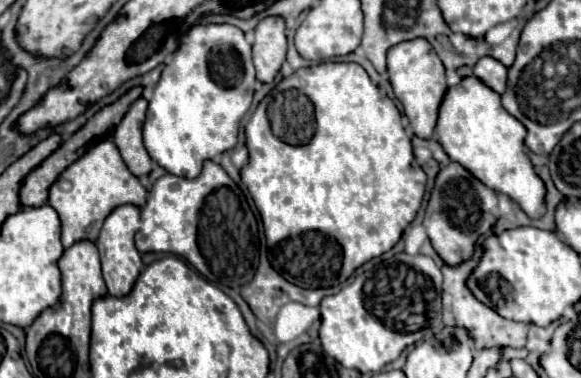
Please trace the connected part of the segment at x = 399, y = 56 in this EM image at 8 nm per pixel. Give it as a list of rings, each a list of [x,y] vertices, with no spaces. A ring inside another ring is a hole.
[[[417,37],[417,39],[393,45],[387,51],[387,73],[389,73],[393,93],[401,101],[403,111],[409,119],[411,131],[425,139],[433,137],[431,133],[437,123],[437,109],[447,89],[447,81],[445,81],[445,67],[437,57],[435,49],[431,47],[431,43],[423,37]]]

